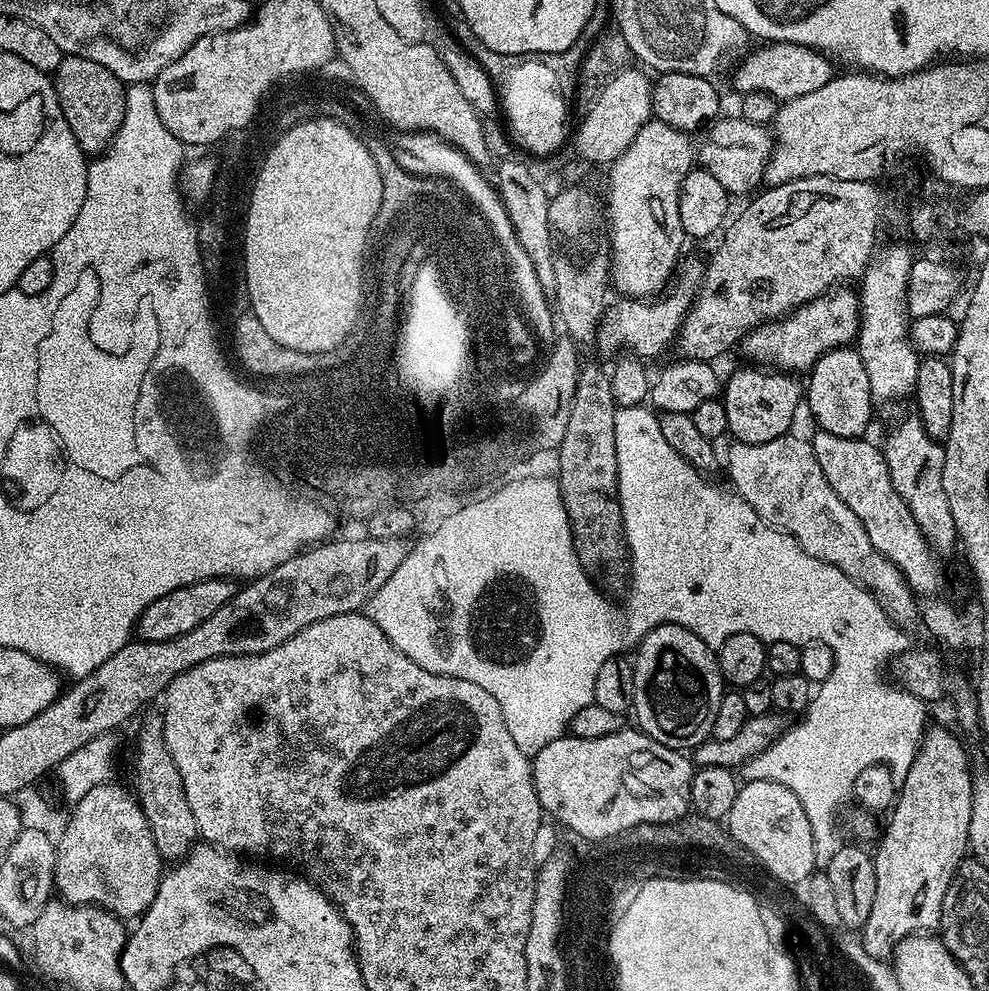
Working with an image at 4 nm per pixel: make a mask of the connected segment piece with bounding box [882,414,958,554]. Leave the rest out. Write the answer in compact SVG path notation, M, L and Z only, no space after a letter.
M911 415L902 417L889 430L888 441L883 442L882 449L898 496L910 508L929 547L942 554L958 544L954 514L950 514L950 498L946 498L946 490L942 487L944 446L928 435L919 415Z

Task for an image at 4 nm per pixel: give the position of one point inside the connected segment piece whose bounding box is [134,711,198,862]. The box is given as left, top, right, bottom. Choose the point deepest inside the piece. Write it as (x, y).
(159, 790)

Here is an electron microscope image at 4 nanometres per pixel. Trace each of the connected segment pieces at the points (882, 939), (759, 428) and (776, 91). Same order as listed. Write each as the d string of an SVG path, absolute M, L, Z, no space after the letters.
M929 727L920 740L920 749L910 770L899 781L896 802L890 809L892 821L884 828L880 845L874 848L876 861L876 885L874 906L870 918L866 918L862 939L866 953L878 961L887 961L896 951L896 945L907 936L915 936L932 930L940 923L942 898L952 879L958 875L966 859L968 831L972 817L972 764L968 752L960 740L944 728Z
M747 366L733 374L722 388L728 432L740 428L739 439L746 444L765 444L779 436L789 435L796 411L800 408L800 384L795 375L764 366Z
M790 42L761 43L740 65L732 76L732 84L737 93L761 92L770 94L777 102L800 98L802 94L810 94L814 90L826 86L834 75L833 61L817 48L807 48L801 44Z

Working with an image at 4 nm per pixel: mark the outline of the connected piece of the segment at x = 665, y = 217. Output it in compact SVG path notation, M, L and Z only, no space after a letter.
M651 119L638 130L638 138L626 146L622 155L607 169L608 200L606 196L606 220L610 225L610 280L628 298L652 298L663 293L678 271L686 237L680 221L680 187L686 174L694 167L693 137L680 132L666 122Z

